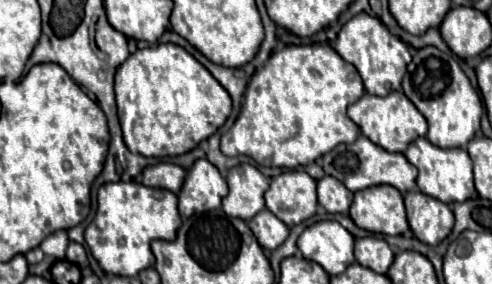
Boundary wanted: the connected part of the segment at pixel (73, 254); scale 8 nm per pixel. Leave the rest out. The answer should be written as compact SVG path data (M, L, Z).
M70 242L70 244L68 244L68 250L66 250L66 258L68 258L72 264L80 266L80 268L84 268L84 266L88 264L88 256L86 256L86 250L84 250L80 244L76 244L76 242Z

